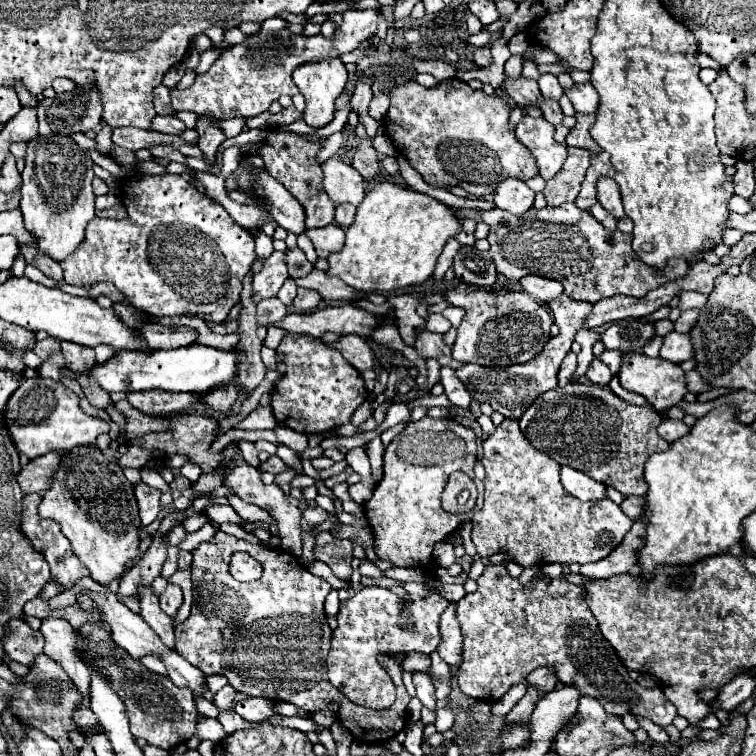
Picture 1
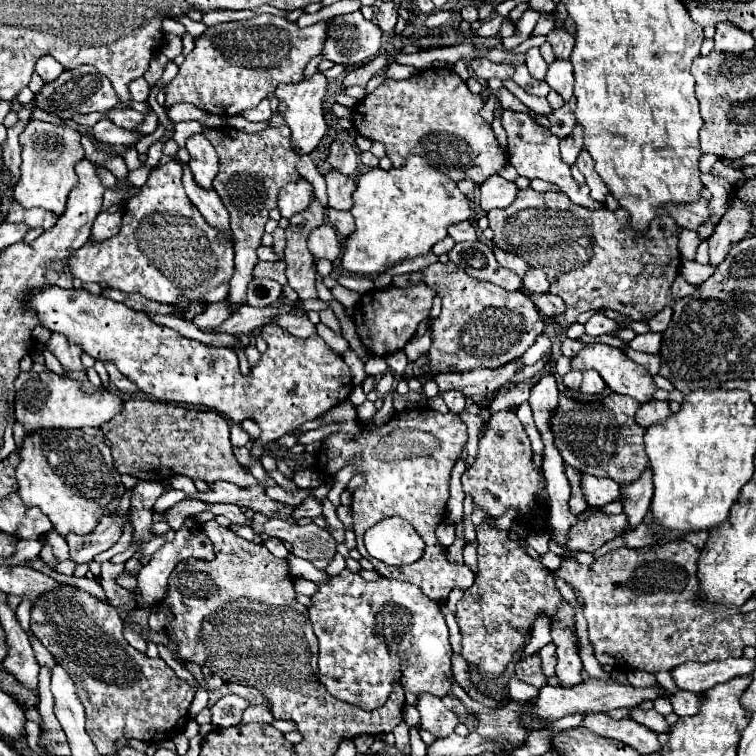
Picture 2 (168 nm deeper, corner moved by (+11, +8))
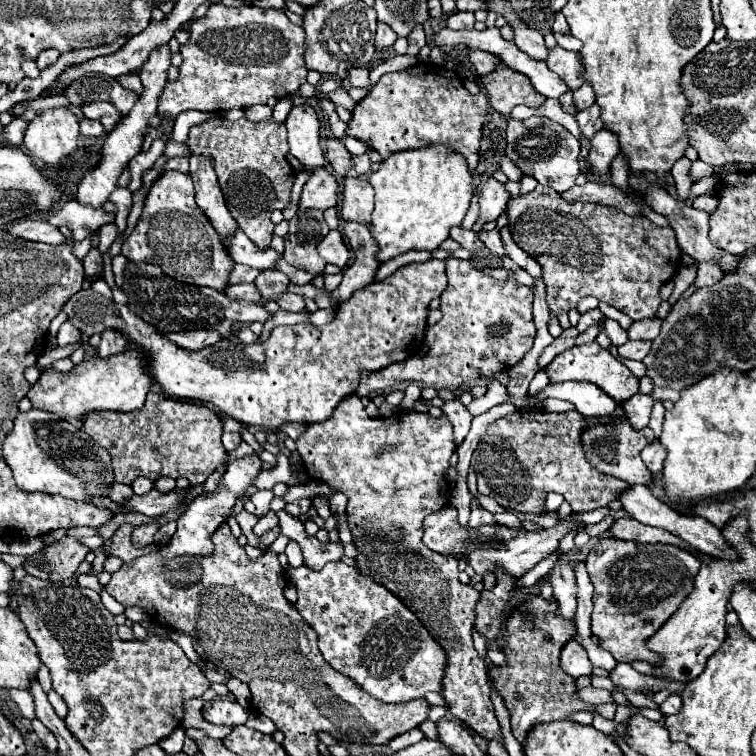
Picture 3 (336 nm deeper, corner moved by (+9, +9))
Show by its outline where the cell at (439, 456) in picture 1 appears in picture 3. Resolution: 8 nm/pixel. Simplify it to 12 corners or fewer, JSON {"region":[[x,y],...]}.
{"region":[[357,395],[297,439],[349,497],[357,569],[447,651],[453,717],[501,741],[479,591],[423,547],[457,451],[447,415]]}

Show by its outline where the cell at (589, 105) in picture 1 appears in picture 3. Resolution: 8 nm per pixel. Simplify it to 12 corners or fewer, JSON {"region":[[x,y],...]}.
{"region":[[559,45],[549,51],[547,67],[569,91],[583,85],[579,53]]}

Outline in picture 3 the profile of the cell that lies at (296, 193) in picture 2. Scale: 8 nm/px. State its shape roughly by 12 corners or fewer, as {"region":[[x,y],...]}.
{"region":[[315,169],[301,191],[301,209],[337,205],[337,179]]}

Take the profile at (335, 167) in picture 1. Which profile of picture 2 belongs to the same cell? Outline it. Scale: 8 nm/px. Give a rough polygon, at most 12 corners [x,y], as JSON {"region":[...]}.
{"region":[[337,170],[325,174],[329,208],[351,210],[355,182]]}

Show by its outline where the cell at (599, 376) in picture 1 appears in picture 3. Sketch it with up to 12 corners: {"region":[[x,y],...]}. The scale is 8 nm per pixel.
{"region":[[591,381],[547,385],[539,399],[571,401],[587,417],[607,417],[617,407]]}

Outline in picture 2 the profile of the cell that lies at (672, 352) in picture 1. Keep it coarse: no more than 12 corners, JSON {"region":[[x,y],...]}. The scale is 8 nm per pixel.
{"region":[[657,332],[635,336],[629,348],[657,354],[661,334]]}

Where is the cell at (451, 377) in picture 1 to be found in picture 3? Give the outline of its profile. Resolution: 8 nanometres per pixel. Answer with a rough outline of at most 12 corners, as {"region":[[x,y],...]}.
{"region":[[459,397],[447,401],[441,411],[455,429],[461,445],[471,429],[473,415]]}

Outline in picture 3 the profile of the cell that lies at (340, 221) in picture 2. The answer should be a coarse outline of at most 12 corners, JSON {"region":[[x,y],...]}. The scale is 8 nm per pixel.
{"region":[[343,221],[355,261],[331,293],[333,307],[373,283],[377,245],[365,225]]}

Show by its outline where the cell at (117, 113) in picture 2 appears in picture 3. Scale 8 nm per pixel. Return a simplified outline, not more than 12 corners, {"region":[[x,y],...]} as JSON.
{"region":[[107,103],[83,105],[87,119],[101,121],[105,131],[111,131],[121,113]]}

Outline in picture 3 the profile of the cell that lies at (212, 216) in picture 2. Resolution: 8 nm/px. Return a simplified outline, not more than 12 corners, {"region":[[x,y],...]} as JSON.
{"region":[[241,229],[227,247],[235,263],[273,269],[277,253],[257,249]]}

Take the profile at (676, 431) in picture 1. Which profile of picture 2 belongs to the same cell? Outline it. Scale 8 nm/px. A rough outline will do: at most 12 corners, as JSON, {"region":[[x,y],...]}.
{"region":[[647,400],[637,408],[635,422],[649,428],[671,414],[663,400]]}

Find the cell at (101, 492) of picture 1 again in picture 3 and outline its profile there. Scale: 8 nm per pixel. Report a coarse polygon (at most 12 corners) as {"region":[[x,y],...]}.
{"region":[[39,409],[15,417],[3,459],[19,489],[105,497],[111,453]]}

